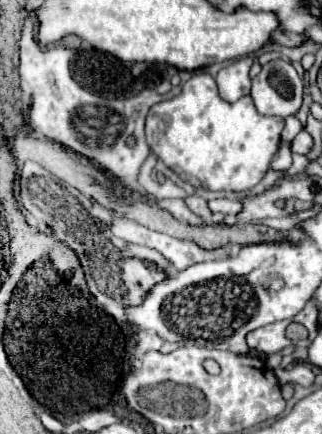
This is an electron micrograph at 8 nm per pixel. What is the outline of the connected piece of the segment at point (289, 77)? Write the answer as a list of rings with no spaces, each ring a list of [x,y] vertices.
[[[273,60],[253,78],[251,98],[259,112],[273,112],[281,118],[293,116],[303,104],[303,80],[289,62]]]

